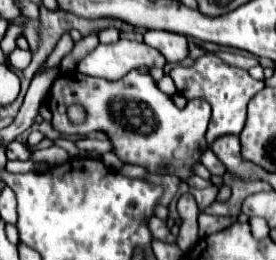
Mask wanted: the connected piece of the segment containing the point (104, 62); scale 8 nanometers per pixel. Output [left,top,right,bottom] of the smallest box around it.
[77,38,167,80]

